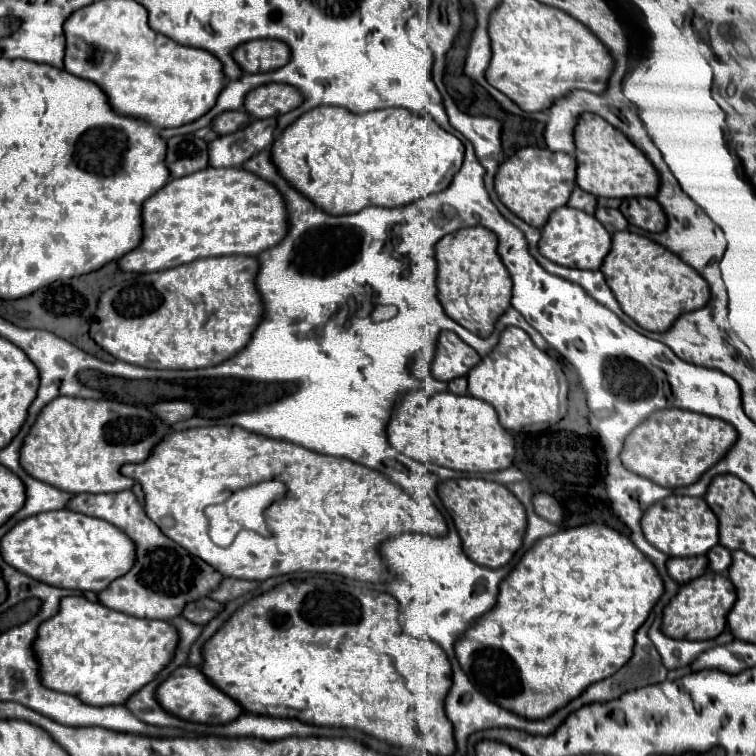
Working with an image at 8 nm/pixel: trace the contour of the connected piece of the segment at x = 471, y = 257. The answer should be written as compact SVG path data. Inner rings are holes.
M466 227L444 235L436 243L438 299L448 317L468 331L488 337L494 321L510 307L512 281L496 253L498 239L484 227Z

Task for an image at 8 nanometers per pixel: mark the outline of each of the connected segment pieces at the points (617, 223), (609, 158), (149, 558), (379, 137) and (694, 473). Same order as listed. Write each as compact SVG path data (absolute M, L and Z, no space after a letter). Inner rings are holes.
M598 207L594 213L596 219L600 219L602 227L606 227L608 233L614 231L622 231L628 227L628 221L622 217L622 213L618 209L610 209L610 207Z
M582 113L574 127L576 145L576 185L596 197L654 197L658 193L658 173L648 157L632 145L626 135L602 121L594 113Z
M128 489L122 493L100 493L100 495L72 495L68 509L84 515L92 515L98 519L104 519L112 525L116 525L120 531L124 531L136 545L136 561L132 569L122 575L120 579L114 579L110 587L98 593L98 601L106 605L108 609L116 609L120 613L132 615L132 617L146 617L146 619L162 619L168 621L182 613L184 605L188 601L196 601L200 597L206 597L208 591L216 589L222 581L222 575L204 563L198 557L190 557L188 551L180 549L172 539L168 539L154 521L148 519L144 513L144 507L136 499L136 495Z
M318 107L300 115L270 145L270 157L278 173L318 209L330 215L358 213L368 205L402 207L426 195L446 189L460 169L464 145L458 137L444 131L428 113L416 115L408 109L378 109L368 113L350 113L342 107Z
M660 409L644 419L624 439L620 459L628 471L646 477L662 487L674 489L696 483L700 475L716 461L720 461L728 447L732 447L732 443L736 441L734 437L734 427L722 419L682 409Z

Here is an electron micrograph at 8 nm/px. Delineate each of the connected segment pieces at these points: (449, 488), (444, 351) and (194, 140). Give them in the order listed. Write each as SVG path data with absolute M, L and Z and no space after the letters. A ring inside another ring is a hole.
M462 477L456 479L456 489L454 483L448 481L438 487L438 493L456 525L456 531L462 539L462 549L474 563L496 569L512 559L524 537L526 513L522 503L504 485L486 479ZM452 495L456 495L456 501Z
M444 331L440 333L440 341L432 359L432 375L438 381L452 381L466 375L478 361L480 355L470 349L456 333Z
M196 135L172 137L166 141L166 145L166 167L172 177L184 177L208 167L206 141L198 139Z

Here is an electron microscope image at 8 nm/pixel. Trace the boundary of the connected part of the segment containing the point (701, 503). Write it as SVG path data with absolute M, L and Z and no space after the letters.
M670 495L646 509L646 515L642 515L642 533L650 545L670 557L696 557L708 553L718 543L718 519L702 497Z

